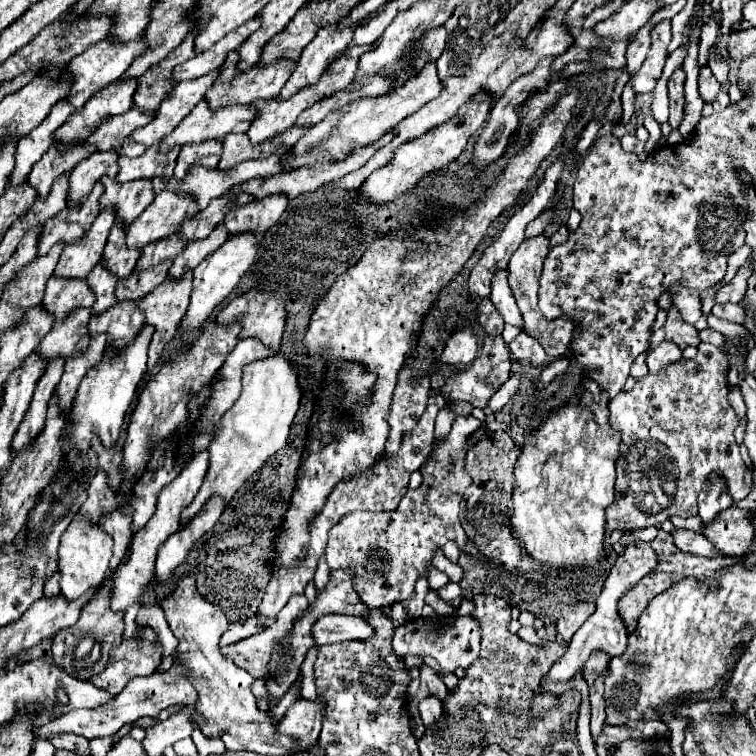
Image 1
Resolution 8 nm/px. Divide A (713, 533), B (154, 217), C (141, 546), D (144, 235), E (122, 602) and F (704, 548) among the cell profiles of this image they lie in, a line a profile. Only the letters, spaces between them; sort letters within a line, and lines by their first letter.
A
B D
C E
F

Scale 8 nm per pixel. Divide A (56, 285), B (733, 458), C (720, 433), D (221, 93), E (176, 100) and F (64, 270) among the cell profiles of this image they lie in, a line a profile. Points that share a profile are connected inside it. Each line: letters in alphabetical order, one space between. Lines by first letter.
A
B C
D
E
F

